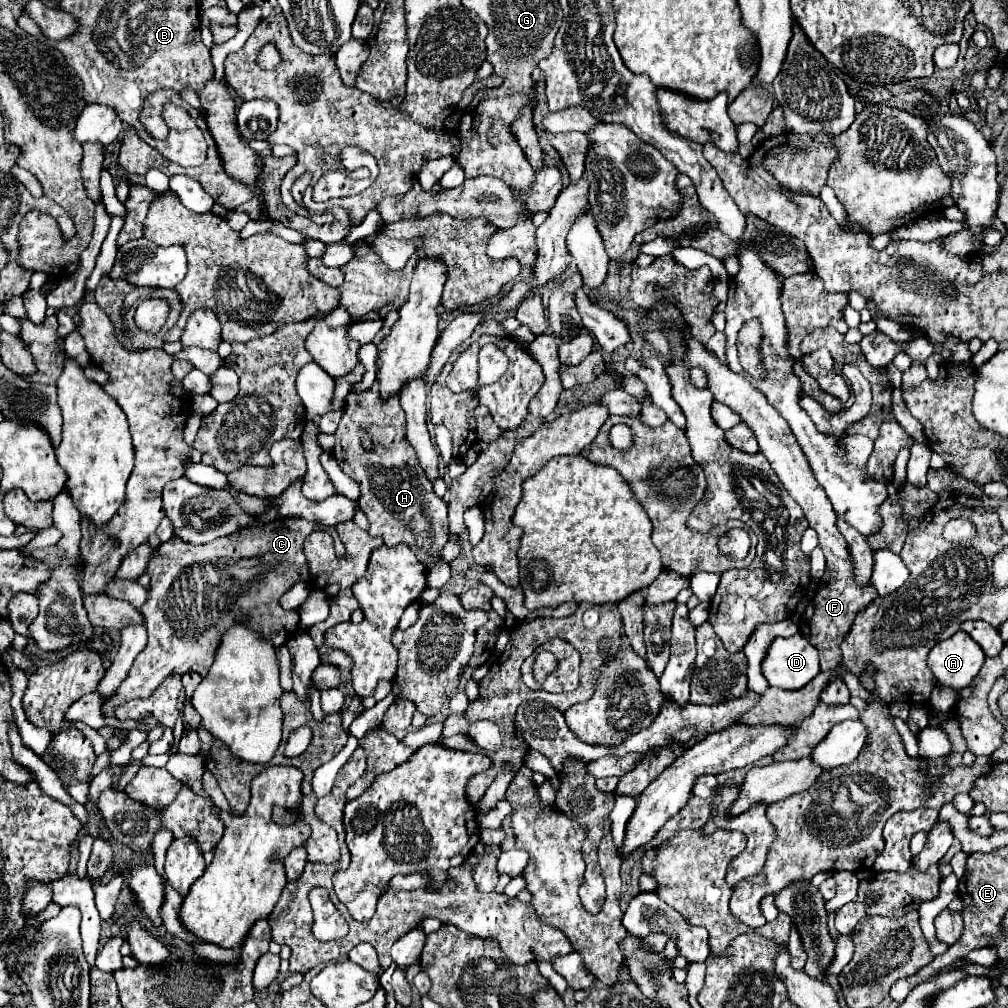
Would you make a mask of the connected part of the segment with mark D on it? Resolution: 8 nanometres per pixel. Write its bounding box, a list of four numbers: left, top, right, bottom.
[761,633,819,691]

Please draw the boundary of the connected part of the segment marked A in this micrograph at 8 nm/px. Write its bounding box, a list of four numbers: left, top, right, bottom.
[927,631,983,691]

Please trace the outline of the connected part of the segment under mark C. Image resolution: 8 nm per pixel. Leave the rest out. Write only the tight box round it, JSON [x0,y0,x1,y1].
[105,519,327,715]

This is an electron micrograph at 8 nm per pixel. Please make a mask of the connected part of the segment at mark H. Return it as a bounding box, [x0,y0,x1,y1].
[331,385,449,561]

